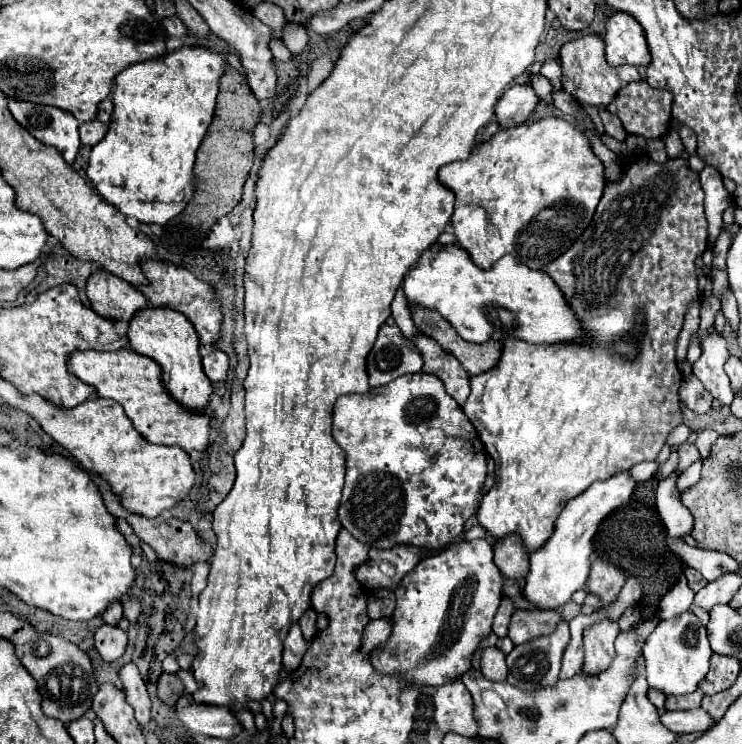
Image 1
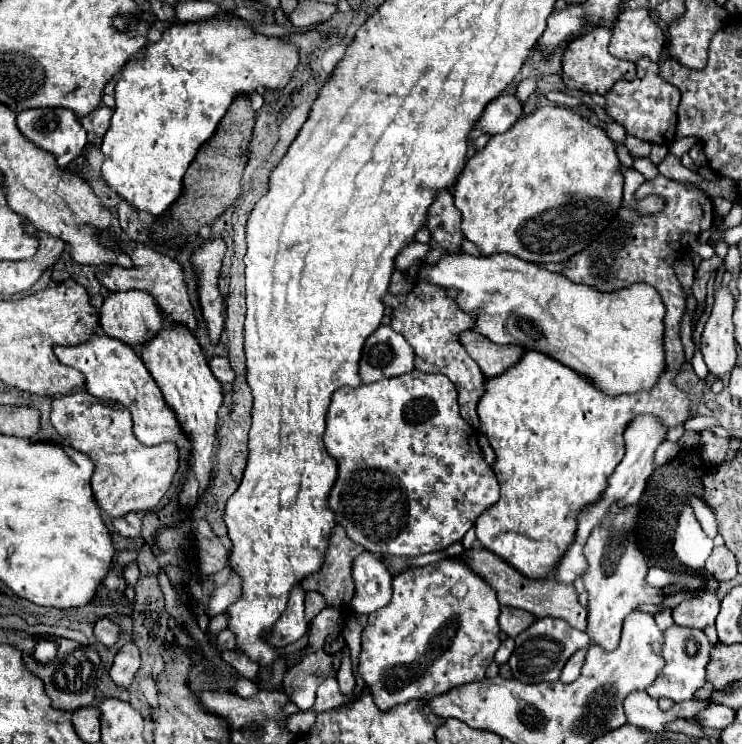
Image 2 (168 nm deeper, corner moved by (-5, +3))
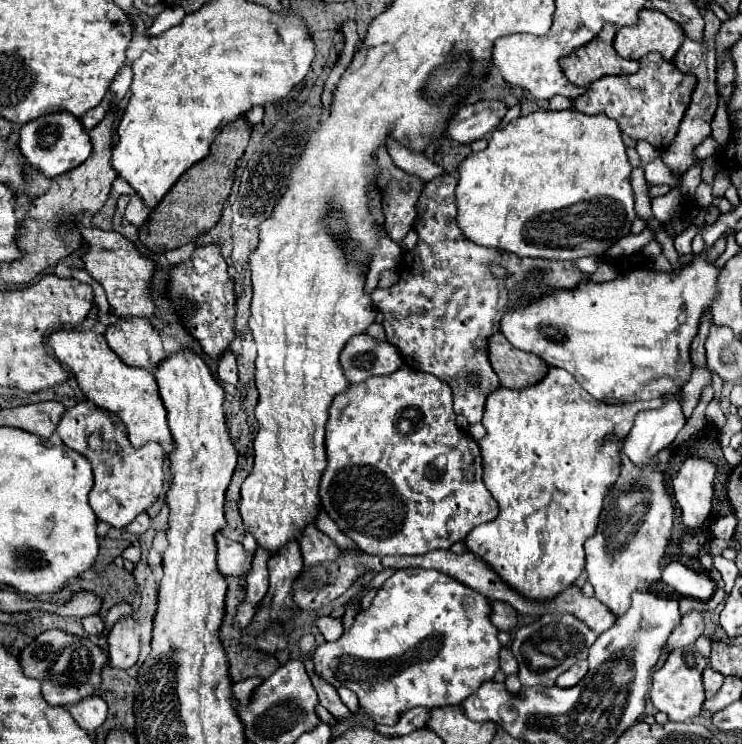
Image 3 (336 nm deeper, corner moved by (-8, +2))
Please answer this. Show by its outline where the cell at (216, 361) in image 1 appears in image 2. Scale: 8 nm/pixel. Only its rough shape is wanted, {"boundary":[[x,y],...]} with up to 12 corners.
{"boundary":[[215,356],[209,362],[219,382],[233,382],[235,372],[227,358]]}

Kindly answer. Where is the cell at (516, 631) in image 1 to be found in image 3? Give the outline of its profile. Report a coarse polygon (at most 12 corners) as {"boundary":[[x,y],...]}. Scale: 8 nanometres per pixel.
{"boundary":[[504,601],[490,603],[490,621],[500,631],[512,631],[516,611]]}

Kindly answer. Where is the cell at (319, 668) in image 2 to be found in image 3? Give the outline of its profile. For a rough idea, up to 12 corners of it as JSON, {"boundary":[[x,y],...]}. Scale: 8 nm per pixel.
{"boundary":[[400,569],[314,653],[374,723],[498,671],[490,601]]}

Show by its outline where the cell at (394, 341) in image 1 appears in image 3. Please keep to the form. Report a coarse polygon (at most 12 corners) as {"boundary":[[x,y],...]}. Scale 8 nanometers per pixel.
{"boundary":[[362,333],[342,349],[348,383],[394,373],[402,357],[392,343]]}

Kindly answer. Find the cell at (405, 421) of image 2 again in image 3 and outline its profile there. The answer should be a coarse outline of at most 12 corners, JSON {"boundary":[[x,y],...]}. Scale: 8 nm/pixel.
{"boundary":[[450,387],[336,395],[320,501],[370,555],[498,515]]}

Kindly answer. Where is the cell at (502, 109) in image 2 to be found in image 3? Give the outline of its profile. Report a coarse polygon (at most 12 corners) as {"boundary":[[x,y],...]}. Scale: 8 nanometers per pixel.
{"boundary":[[502,101],[462,105],[446,137],[470,145],[496,129]]}

